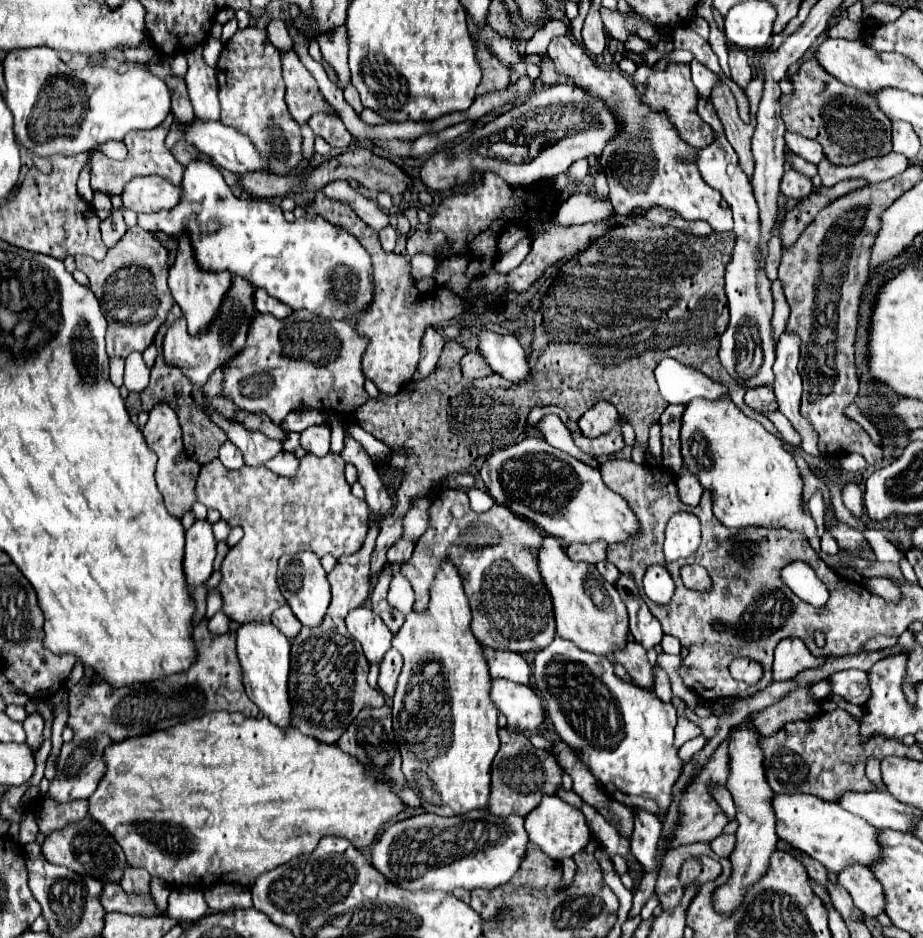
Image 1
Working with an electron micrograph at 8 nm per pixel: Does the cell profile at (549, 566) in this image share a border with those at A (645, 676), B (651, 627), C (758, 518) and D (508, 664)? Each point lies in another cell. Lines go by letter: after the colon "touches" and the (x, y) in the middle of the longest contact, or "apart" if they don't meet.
A: touches (619, 649)
B: touches (625, 606)
C: apart
D: apart

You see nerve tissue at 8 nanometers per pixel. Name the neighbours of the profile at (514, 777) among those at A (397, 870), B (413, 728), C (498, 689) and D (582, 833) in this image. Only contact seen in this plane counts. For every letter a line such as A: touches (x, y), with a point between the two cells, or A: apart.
A: touches (504, 815)
B: touches (491, 766)
C: touches (516, 729)
D: touches (539, 802)

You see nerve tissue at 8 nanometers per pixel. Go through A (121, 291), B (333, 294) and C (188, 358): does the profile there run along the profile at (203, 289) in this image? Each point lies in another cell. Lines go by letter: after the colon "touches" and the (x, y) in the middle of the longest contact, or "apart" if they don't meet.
A: touches (169, 286)
B: touches (197, 260)
C: touches (213, 316)

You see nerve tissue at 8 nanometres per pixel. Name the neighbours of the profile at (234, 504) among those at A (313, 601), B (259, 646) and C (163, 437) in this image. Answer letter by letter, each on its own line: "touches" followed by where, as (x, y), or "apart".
A: touches (278, 563)
B: touches (255, 620)
C: touches (195, 484)

